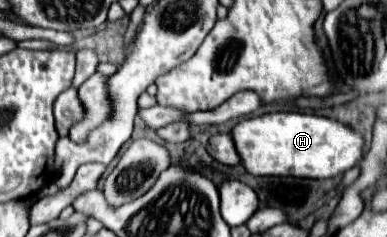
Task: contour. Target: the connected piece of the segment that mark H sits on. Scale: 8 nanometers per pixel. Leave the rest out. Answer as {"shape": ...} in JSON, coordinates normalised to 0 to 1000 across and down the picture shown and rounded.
{"shape":[[[690,477],[654,502],[628,502],[597,553],[607,578],[607,612],[618,612],[618,662],[628,696],[638,696],[643,730],[659,738],[726,738],[726,747],[788,747],[788,755],[850,755],[866,738],[886,738],[897,713],[917,705],[943,629],[943,595],[922,544],[891,527],[871,502],[804,485],[804,477]]]}

